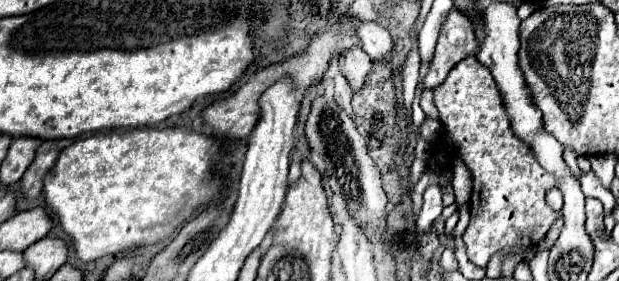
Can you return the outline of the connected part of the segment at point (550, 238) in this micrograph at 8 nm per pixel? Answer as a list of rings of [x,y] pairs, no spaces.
[[[561,215],[545,236],[545,245],[542,247],[538,247],[537,253],[542,252],[544,250],[549,250],[554,245],[561,232],[562,226],[564,226],[564,217]]]

